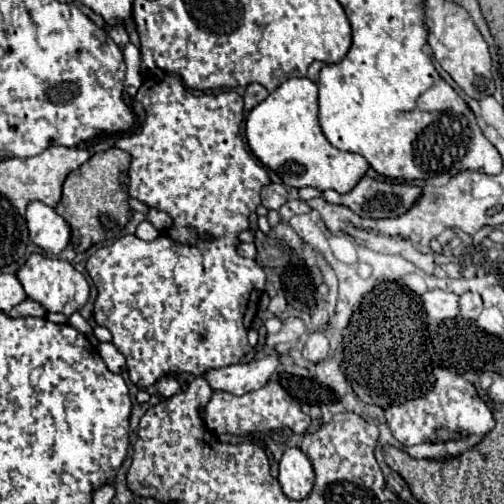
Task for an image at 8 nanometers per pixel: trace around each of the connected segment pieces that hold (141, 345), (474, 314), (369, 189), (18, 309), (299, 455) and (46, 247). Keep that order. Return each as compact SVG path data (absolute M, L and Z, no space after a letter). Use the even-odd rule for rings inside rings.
M162 76L162 78L146 78L138 90L138 94L134 96L146 110L146 122L142 124L140 132L132 132L132 134L124 134L122 138L118 138L116 146L130 152L132 156L132 164L128 170L128 178L130 178L130 196L148 204L150 208L156 210L166 210L172 218L174 218L174 226L166 232L162 232L160 238L156 238L154 242L142 242L140 238L134 238L134 234L124 236L120 240L116 240L112 246L104 246L100 250L96 250L96 254L92 254L88 258L86 270L94 280L94 286L98 288L98 298L94 304L94 318L98 326L104 326L110 330L112 334L112 344L124 354L126 364L128 364L128 374L130 380L138 386L138 388L146 388L150 384L154 384L158 378L162 378L164 374L176 374L176 372L190 372L196 376L202 376L204 372L212 370L212 368L224 368L224 366L232 366L238 364L242 360L242 356L250 350L248 340L246 340L246 332L248 326L252 324L254 316L256 316L256 308L258 308L258 300L260 294L264 292L264 270L254 262L254 260L246 260L236 252L236 244L238 244L238 232L248 228L248 216L252 210L256 210L256 206L260 204L260 188L270 184L268 172L266 168L260 164L260 160L250 154L240 138L240 124L244 120L242 114L242 96L236 92L220 92L220 94L202 94L202 96L194 96L192 92L186 90L186 86L176 78L176 76ZM200 230L216 236L216 240L202 240L198 238Z
M466 292L466 294L462 294L458 306L460 306L460 314L462 314L464 318L470 318L470 320L476 320L476 318L480 316L482 308L484 308L482 298L480 298L478 294L474 294L474 292Z
M360 178L360 182L346 194L324 190L322 198L330 204L342 204L364 218L394 218L404 214L420 196L418 186L380 182L374 178Z
M24 300L24 302L20 302L18 306L14 306L10 312L8 312L8 316L10 318L20 318L20 316L46 316L46 310L38 304L38 302L34 302L34 300Z
M288 448L280 460L278 482L286 498L304 500L314 486L314 470L300 448Z
M30 202L26 220L30 240L46 254L60 254L70 244L70 226L54 208L42 202Z

